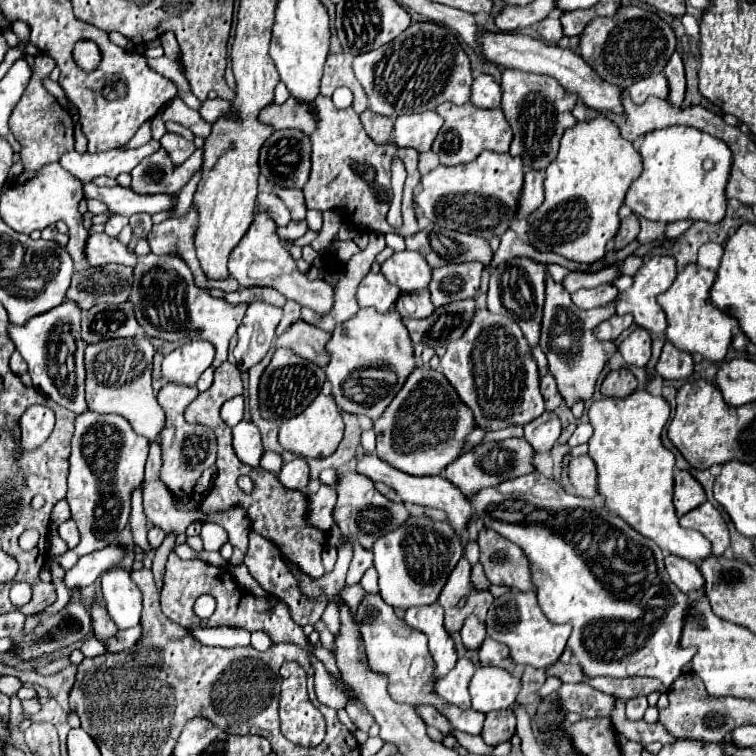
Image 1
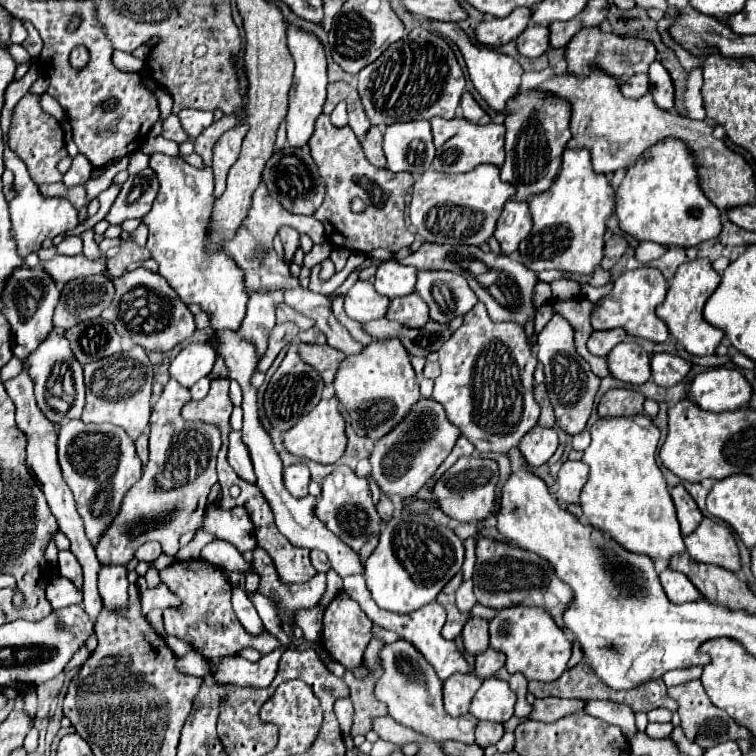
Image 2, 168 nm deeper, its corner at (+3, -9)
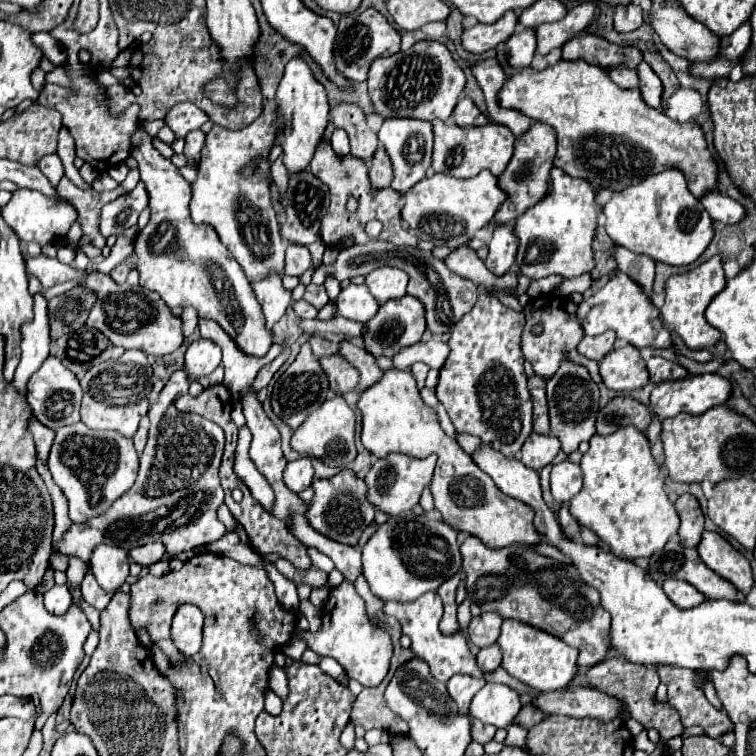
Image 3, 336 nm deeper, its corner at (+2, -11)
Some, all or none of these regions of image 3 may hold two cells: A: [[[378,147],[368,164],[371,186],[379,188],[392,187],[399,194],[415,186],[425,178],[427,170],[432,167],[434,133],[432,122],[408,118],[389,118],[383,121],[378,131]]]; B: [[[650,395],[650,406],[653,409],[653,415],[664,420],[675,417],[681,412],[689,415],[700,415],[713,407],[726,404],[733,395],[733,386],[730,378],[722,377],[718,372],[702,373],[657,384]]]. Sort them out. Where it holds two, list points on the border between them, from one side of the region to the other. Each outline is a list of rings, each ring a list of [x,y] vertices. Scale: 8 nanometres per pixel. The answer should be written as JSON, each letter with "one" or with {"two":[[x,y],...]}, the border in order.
{"A":{"two":[[379,144],[388,156],[393,170],[390,186]]},"B":"one"}

